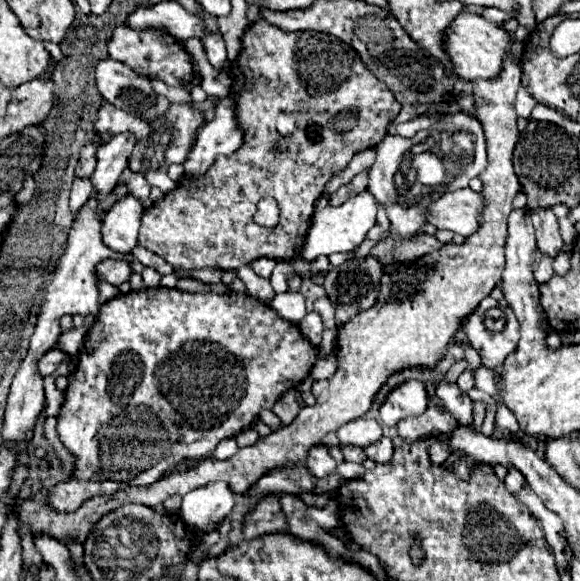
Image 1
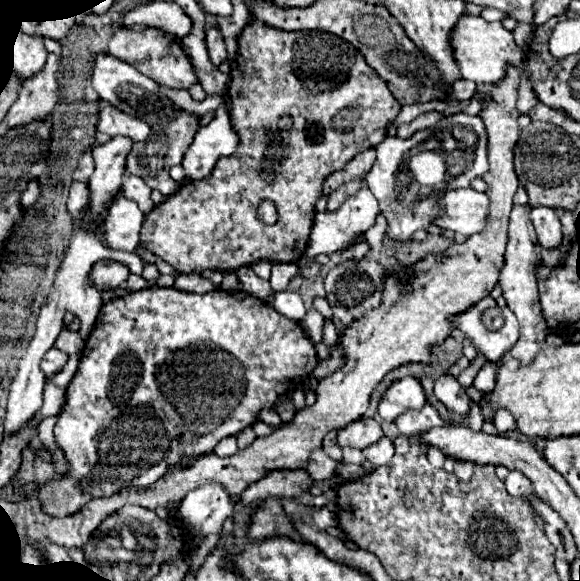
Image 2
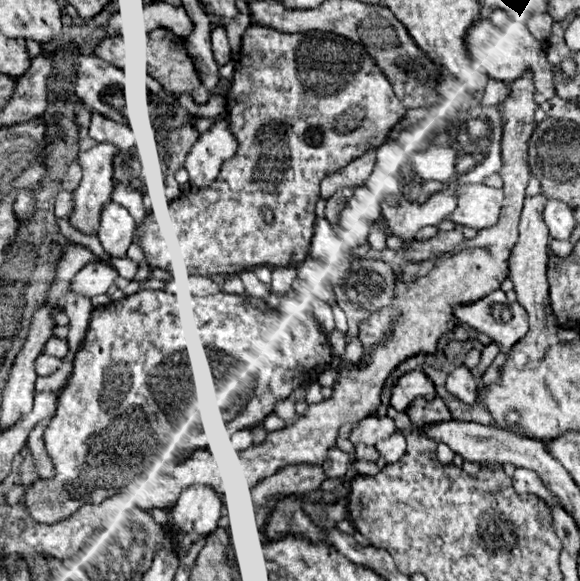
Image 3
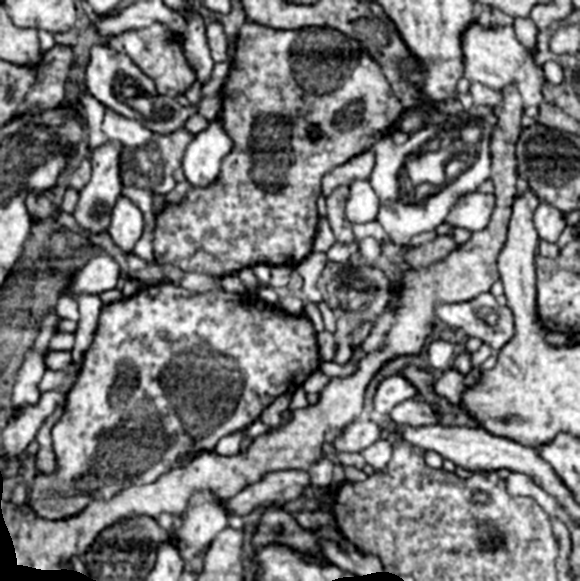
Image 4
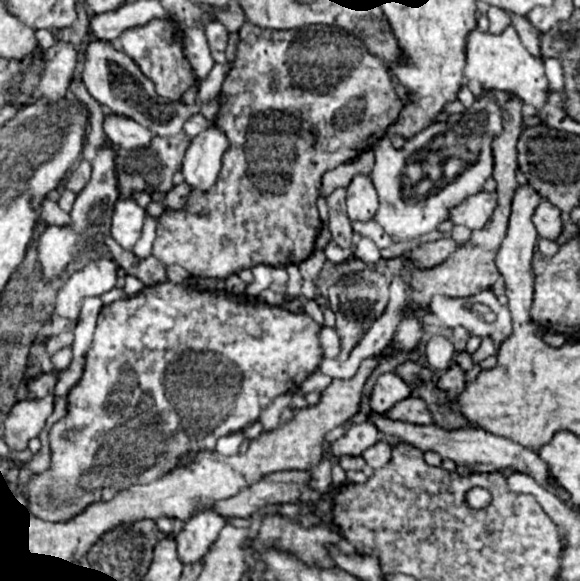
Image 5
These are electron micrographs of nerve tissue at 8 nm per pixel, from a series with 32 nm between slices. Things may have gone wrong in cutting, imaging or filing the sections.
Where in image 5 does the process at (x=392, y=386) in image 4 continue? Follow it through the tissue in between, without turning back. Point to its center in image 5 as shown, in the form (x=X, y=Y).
(x=390, y=389)

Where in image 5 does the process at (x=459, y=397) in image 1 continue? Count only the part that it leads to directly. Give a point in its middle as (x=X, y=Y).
(x=452, y=383)

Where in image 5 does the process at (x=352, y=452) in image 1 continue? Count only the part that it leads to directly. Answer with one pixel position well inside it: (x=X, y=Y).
(x=348, y=463)

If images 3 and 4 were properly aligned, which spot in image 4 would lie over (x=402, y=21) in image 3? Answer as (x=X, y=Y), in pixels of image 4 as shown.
(x=395, y=19)

